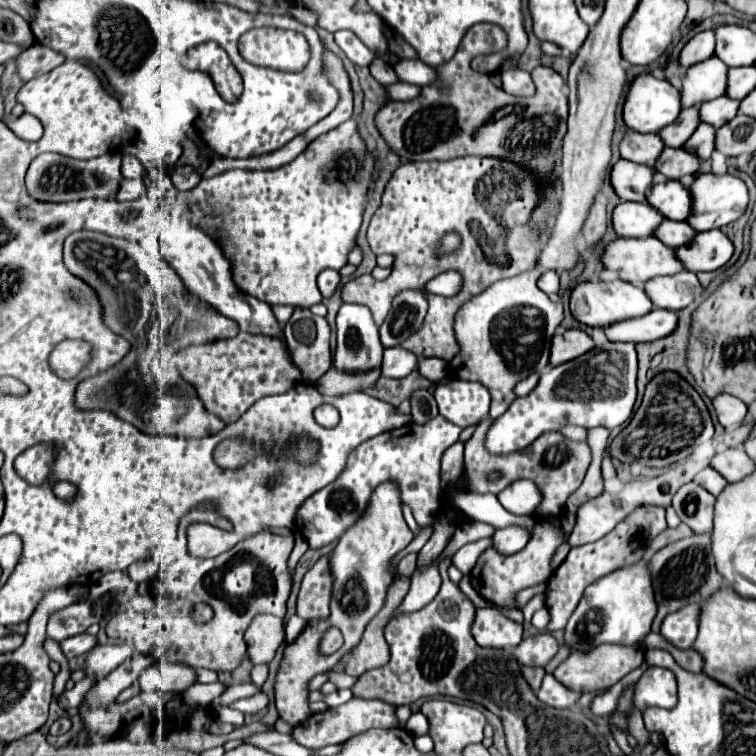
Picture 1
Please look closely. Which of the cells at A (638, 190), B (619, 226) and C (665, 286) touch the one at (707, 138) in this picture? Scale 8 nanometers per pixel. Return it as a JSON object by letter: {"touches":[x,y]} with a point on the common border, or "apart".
{"A":"apart","B":"apart","C":"apart"}

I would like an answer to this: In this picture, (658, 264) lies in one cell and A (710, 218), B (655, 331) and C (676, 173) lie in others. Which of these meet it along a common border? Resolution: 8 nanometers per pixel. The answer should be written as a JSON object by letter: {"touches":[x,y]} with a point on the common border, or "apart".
{"A":"apart","B":"apart","C":"apart"}

